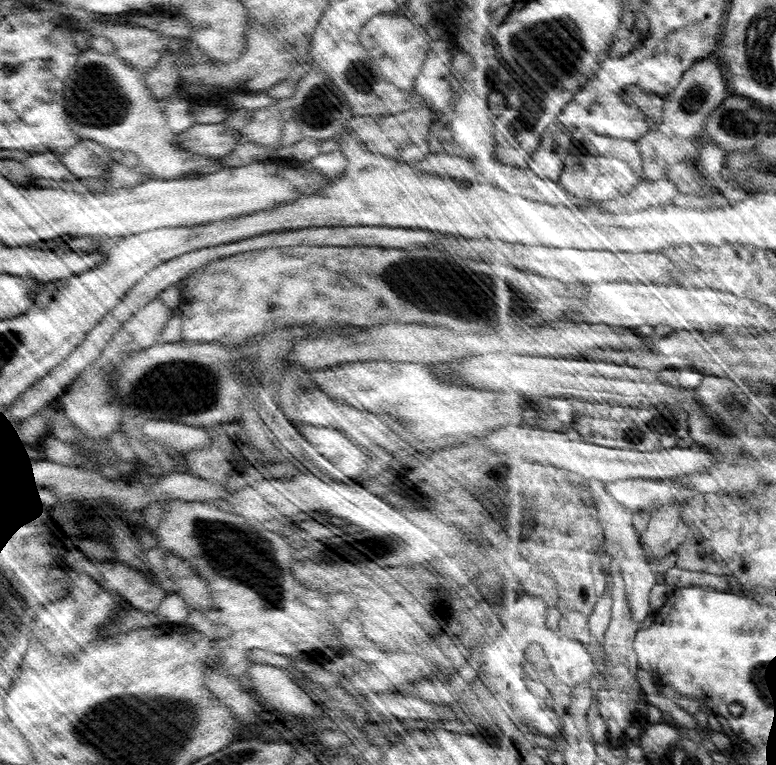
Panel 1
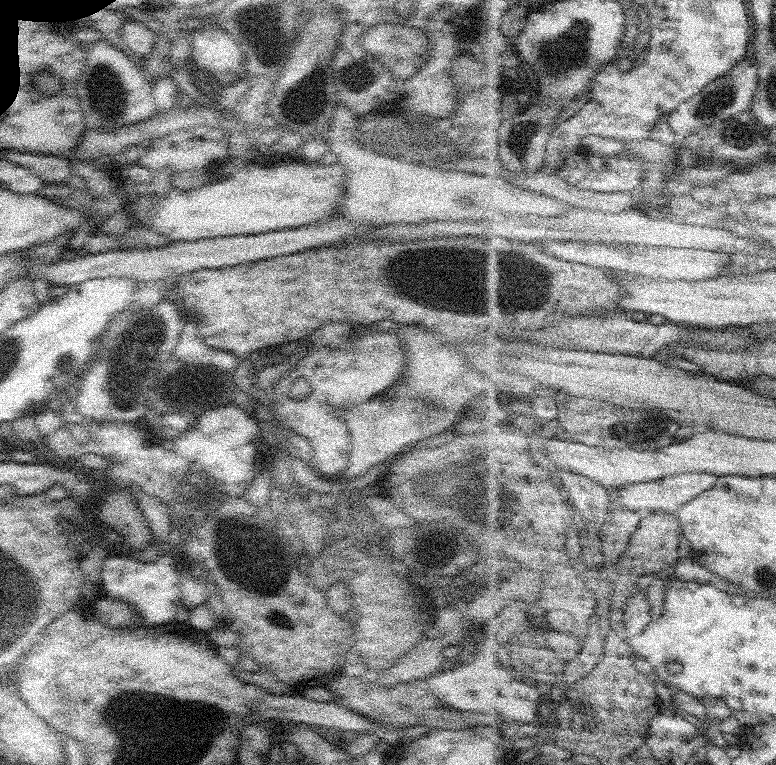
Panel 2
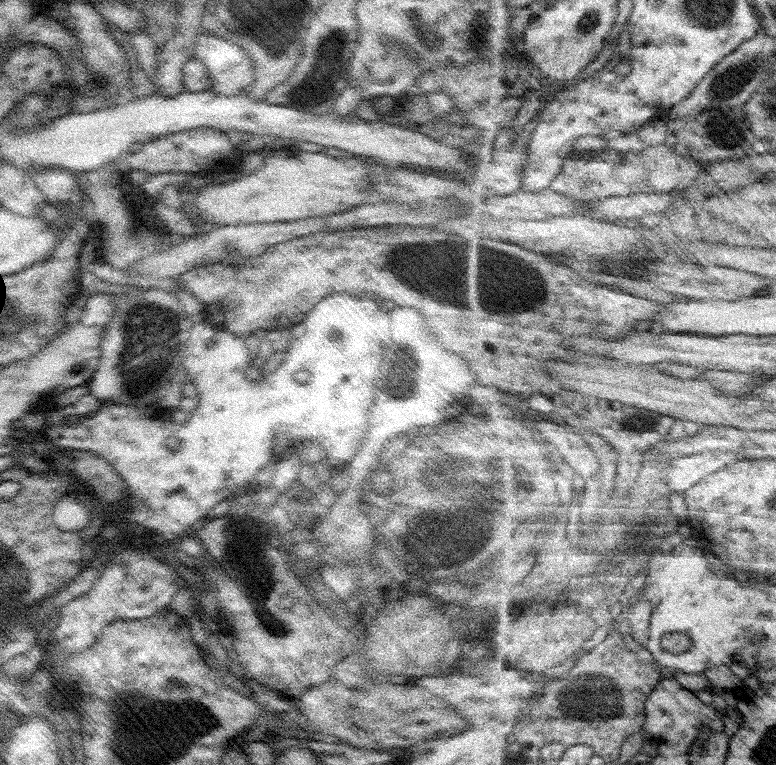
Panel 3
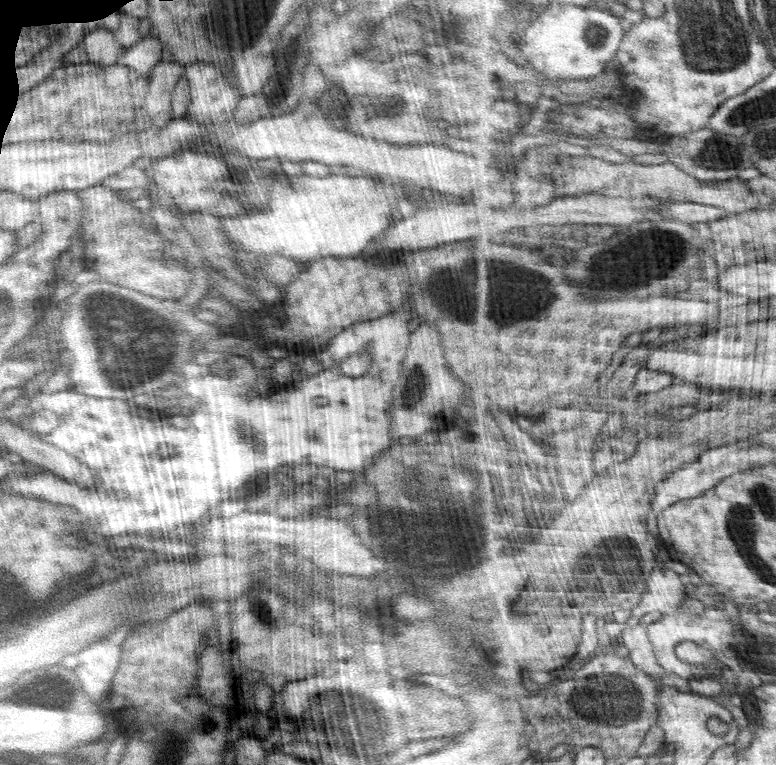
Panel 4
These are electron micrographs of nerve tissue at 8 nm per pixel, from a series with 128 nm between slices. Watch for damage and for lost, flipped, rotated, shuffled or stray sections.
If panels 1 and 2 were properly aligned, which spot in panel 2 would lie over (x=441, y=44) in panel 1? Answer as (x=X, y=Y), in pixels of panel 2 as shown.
(x=448, y=49)

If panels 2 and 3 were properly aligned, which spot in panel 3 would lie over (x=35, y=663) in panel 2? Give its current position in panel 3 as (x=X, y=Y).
(x=27, y=648)

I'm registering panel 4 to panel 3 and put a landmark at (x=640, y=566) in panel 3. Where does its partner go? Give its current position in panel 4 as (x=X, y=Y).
(x=627, y=584)

